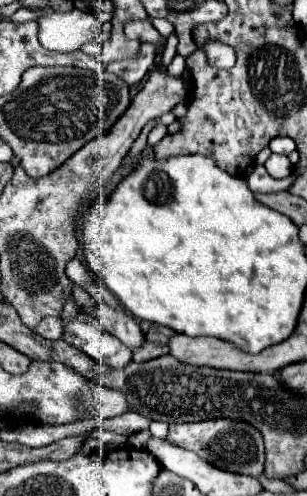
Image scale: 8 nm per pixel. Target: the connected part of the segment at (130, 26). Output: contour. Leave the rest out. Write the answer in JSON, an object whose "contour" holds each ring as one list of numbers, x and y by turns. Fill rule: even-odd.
{"contour":[[150,18,144,20,128,20,124,24,124,34,132,40,140,40,140,42,152,42,158,46,158,54,160,54,160,46,164,44,164,36,160,36,160,32,152,26]]}

